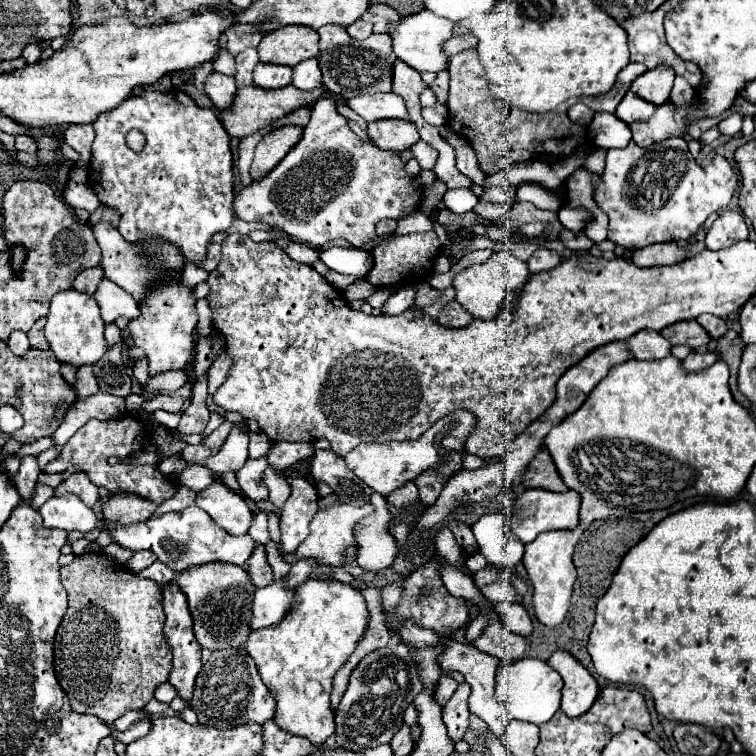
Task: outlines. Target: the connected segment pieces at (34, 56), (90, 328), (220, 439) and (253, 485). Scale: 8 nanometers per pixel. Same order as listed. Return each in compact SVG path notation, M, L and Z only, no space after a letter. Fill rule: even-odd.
M34 42L34 44L28 44L24 50L22 50L22 58L26 64L32 64L36 62L40 56L40 42Z
M76 290L58 292L50 302L50 312L46 318L48 322L44 326L44 334L58 362L70 364L74 368L80 368L86 364L94 366L108 350L108 344L104 338L104 320L100 318L98 304L92 296Z
M222 422L206 440L204 440L204 446L210 446L210 448L220 448L222 444L224 444L224 440L226 440L226 436L228 436L228 432L230 432L230 422Z
M262 456L256 460L248 460L244 464L244 468L240 468L236 472L236 478L238 478L238 484L244 492L244 496L250 498L252 502L260 502L260 500L268 498L268 488L262 480L266 468L268 468L268 460L266 460L266 456Z

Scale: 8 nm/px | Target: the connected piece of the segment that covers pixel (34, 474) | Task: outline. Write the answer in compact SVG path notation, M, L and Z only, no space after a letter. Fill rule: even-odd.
M24 456L17 474L12 478L22 500L30 500L34 496L34 490L38 484L38 474L40 474L40 466L36 462L36 456Z

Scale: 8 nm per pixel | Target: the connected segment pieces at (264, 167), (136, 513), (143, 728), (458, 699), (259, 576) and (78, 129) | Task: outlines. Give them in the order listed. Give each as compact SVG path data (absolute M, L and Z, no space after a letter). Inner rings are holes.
M284 126L268 132L254 150L254 160L250 166L252 180L260 180L268 174L268 170L272 170L272 166L276 166L276 162L280 162L280 158L284 158L296 142L300 142L300 134L302 128L298 126Z
M114 494L104 504L104 518L108 522L142 522L148 520L158 506L152 506L152 502L144 502L144 498L136 498L136 494Z
M142 720L142 722L132 724L126 732L114 732L114 730L112 730L112 736L114 736L116 740L120 740L122 744L130 744L130 742L146 736L146 734L150 732L150 724L152 724L152 720Z
M468 682L458 684L456 692L452 694L450 702L446 704L444 710L444 724L448 728L448 736L456 742L462 740L466 728L468 728L468 696L470 696L470 686Z
M256 546L256 548L254 548L254 552L252 552L252 556L248 558L248 562L246 562L244 568L246 568L246 572L248 572L248 576L252 578L252 584L254 584L256 588L264 588L264 586L272 584L272 580L274 580L272 568L270 568L270 564L266 562L264 546Z
M70 124L64 132L64 140L80 154L76 166L88 166L90 164L90 148L94 142L92 124Z

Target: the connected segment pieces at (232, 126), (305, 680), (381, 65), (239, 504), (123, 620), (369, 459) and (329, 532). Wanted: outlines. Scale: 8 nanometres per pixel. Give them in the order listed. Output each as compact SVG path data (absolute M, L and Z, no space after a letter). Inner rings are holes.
M292 84L284 86L284 88L278 88L278 90L262 90L258 86L238 88L236 98L234 98L230 110L220 112L220 122L222 122L224 130L228 132L228 136L232 136L232 138L244 138L244 136L252 134L254 130L266 128L270 122L274 122L274 120L278 120L278 118L294 112L300 106L312 106L322 96L322 92L324 92L324 86L320 86L316 90L310 90L310 92L304 92L304 90L294 88Z
M306 580L296 586L292 608L278 624L254 630L244 644L258 672L276 700L274 722L320 746L334 734L334 712L330 710L332 678L354 652L368 622L362 594L350 584L334 580Z
M326 24L318 30L320 36L320 70L324 86L348 100L360 94L390 92L392 88L392 66L396 54L392 52L392 40L388 34L370 34L366 40L354 40L342 26Z
M212 482L208 488L200 490L196 496L196 506L200 506L228 534L240 536L250 528L252 512L244 496L232 492L222 482Z
M86 552L82 556L76 556L68 566L62 566L60 568L60 582L68 592L68 610L66 610L66 614L62 618L62 626L58 628L56 638L54 638L54 672L56 672L56 678L58 678L60 686L62 686L62 690L66 692L66 696L70 700L72 710L80 712L80 714L92 714L92 716L100 718L102 722L112 724L124 712L144 708L154 698L156 686L160 686L160 684L164 684L168 680L168 674L170 674L170 668L172 668L172 648L170 648L170 644L168 644L168 640L164 636L164 620L166 620L166 616L164 616L164 610L162 610L162 588L154 580L134 576L132 572L124 570L122 564L110 562L100 552Z
M456 410L456 412L452 412L450 416L440 418L440 422L436 422L436 424L434 424L424 436L420 436L416 442L384 442L384 444L360 444L360 446L356 446L354 450L350 450L350 452L346 454L346 466L348 466L360 480L364 480L368 486L372 486L378 494L386 496L386 494L390 494L392 490L404 486L408 480L414 480L414 478L420 476L422 472L440 468L440 464L442 464L442 454L440 454L440 450L444 450L444 452L458 452L460 456L464 456L464 454L466 454L466 450L464 450L464 438L468 438L468 434L472 432L472 428L476 428L476 416L474 416L470 410ZM450 420L456 420L456 428L454 428L448 436L436 440L436 438L438 438L438 432L440 432L440 430L444 428L444 424L448 424Z
M334 504L328 506L326 510L318 510L312 524L310 524L310 536L298 546L296 550L296 558L312 558L316 560L316 564L324 564L324 566L340 566L342 558L344 558L344 550L348 546L354 546L354 526L358 520L362 520L364 516L372 514L374 506L366 504L366 506L348 506L348 504Z

